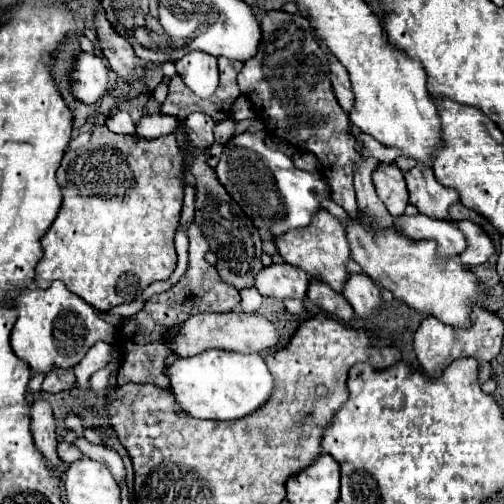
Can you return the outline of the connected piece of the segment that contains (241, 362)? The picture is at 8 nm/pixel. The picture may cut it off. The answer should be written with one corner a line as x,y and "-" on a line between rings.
204,350
192,358
180,358
166,368
176,410
202,420
236,420
260,408
272,394
274,378
260,354
240,354
226,350

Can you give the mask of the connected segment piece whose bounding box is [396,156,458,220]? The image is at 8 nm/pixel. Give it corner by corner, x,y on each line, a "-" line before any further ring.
410,156
396,158
396,166
402,170
408,192
410,192
410,204
420,210
420,214
446,220
448,208
458,202
458,192
454,188
442,186
434,174
432,168
424,166
422,162
416,162

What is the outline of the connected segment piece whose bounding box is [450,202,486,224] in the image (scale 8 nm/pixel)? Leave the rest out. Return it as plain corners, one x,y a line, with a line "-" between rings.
458,202
456,206
452,206
452,208
450,208
450,220
452,220
452,222
472,220
472,222
476,222
476,224
484,224
484,222
486,222
482,214
474,212
474,210
468,210
468,208
466,208
466,206
462,206
460,202

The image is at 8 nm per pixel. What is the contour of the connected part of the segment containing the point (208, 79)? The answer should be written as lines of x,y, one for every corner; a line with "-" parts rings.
190,52
176,62
176,72
184,84
200,98
208,98
218,88
216,58
206,52

